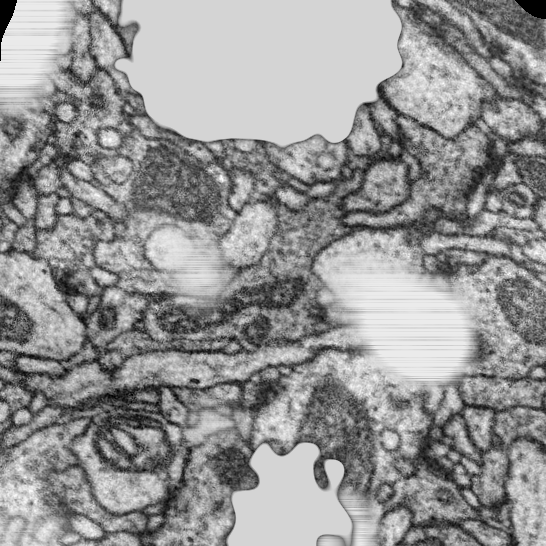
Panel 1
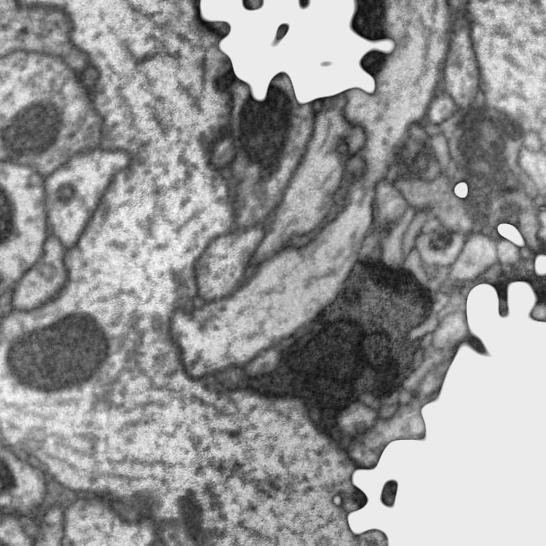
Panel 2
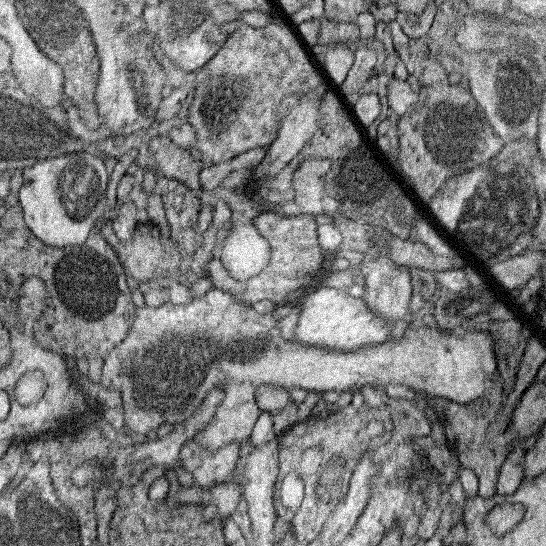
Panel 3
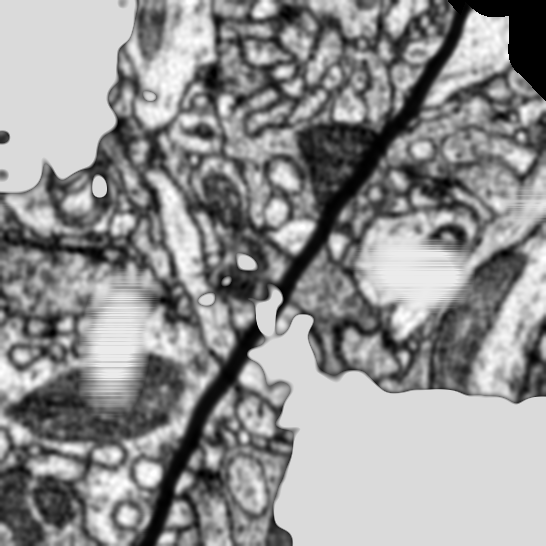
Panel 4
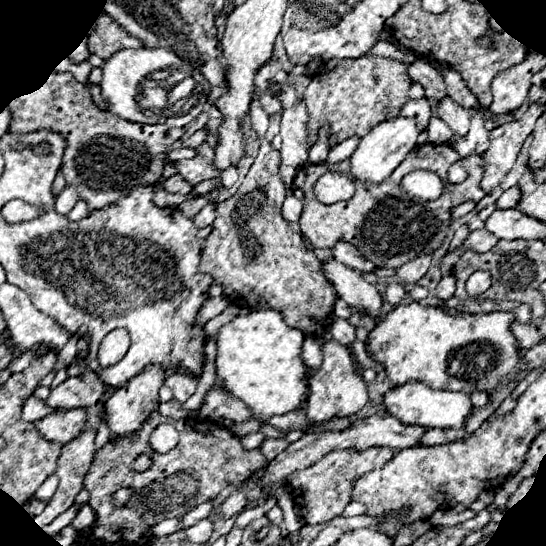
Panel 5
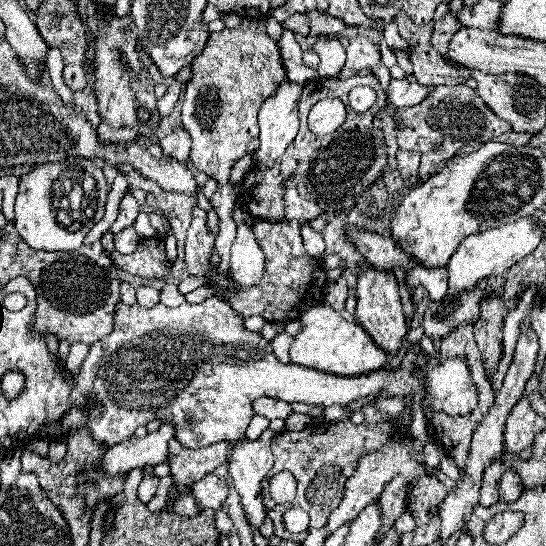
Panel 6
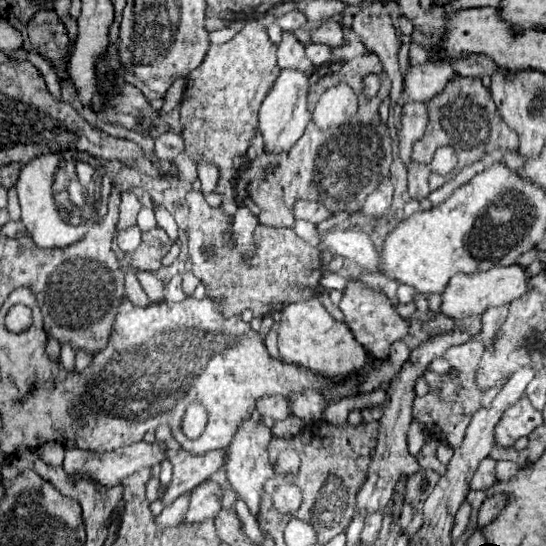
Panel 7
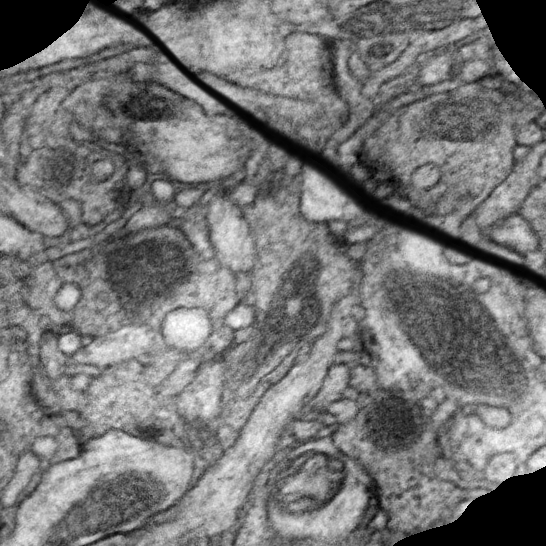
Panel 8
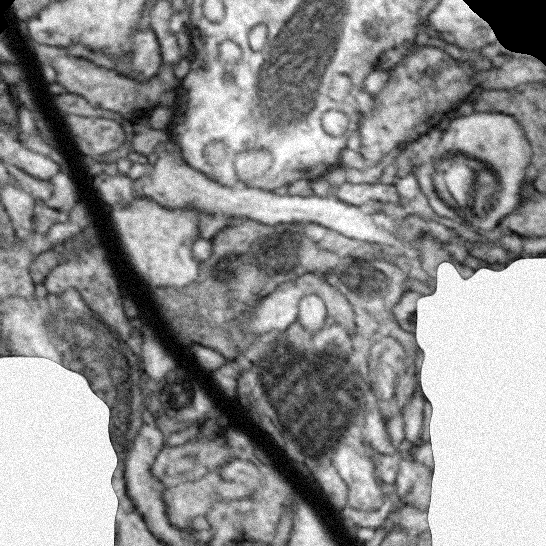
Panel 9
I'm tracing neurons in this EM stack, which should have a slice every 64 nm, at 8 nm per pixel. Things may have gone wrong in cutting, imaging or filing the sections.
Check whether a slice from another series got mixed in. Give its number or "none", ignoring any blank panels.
2

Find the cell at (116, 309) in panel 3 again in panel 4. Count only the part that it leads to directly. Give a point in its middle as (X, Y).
(39, 282)

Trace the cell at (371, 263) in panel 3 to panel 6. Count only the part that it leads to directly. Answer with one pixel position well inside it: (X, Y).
(379, 307)

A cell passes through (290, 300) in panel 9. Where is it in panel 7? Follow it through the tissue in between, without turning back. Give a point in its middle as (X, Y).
(348, 244)

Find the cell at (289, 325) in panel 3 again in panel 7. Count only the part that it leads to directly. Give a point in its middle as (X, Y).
(271, 342)

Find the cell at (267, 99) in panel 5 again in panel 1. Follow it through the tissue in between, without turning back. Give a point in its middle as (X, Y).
(113, 360)

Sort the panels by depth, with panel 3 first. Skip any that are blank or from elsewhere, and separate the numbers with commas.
3, 6, 7, 5, 8, 1, 4, 9

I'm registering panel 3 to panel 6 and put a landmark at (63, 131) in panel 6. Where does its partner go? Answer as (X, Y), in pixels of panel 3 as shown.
(65, 131)

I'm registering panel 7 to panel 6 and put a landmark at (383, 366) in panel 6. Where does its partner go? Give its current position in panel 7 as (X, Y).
(369, 359)

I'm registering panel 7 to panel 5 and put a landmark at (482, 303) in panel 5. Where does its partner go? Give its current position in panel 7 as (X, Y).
(461, 181)

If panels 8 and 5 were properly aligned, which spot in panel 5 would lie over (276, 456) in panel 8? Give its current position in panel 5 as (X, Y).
(211, 102)

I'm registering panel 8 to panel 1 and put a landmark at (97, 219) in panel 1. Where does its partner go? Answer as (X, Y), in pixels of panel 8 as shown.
(116, 364)

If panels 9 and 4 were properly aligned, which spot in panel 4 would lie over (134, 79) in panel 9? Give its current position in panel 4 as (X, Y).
(191, 510)

